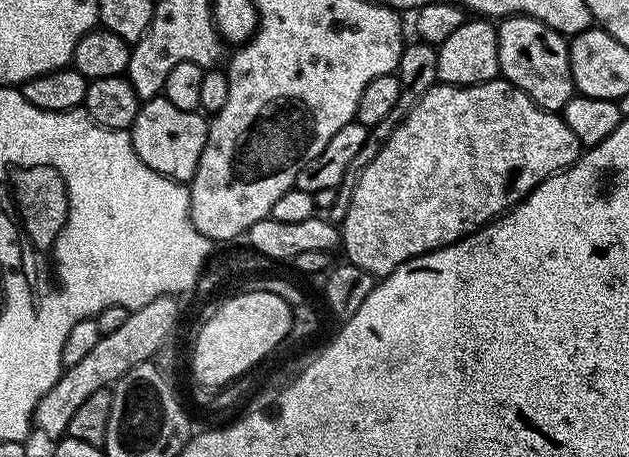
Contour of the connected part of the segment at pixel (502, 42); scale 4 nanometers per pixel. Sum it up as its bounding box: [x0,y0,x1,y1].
[498,16,574,113]

